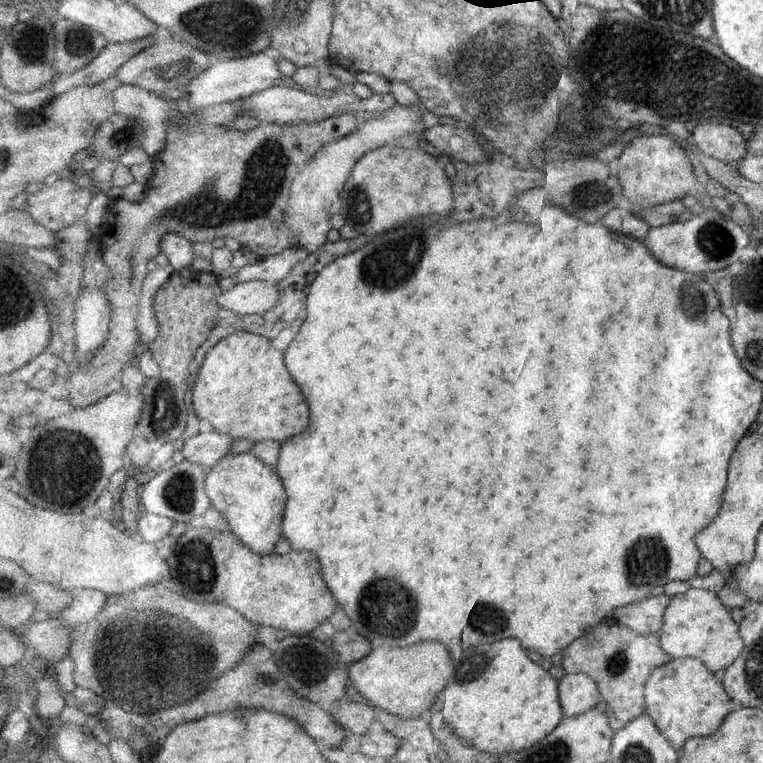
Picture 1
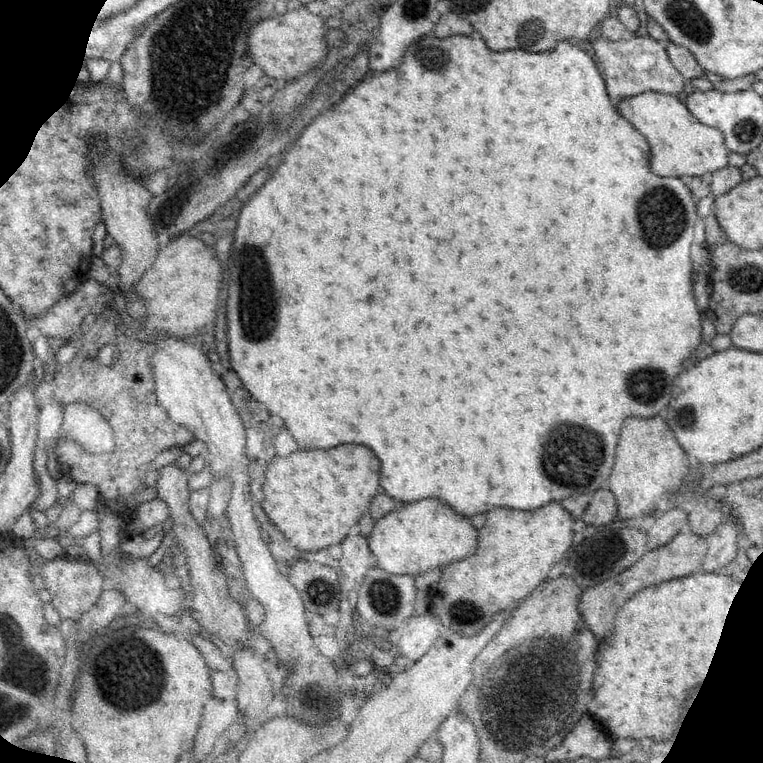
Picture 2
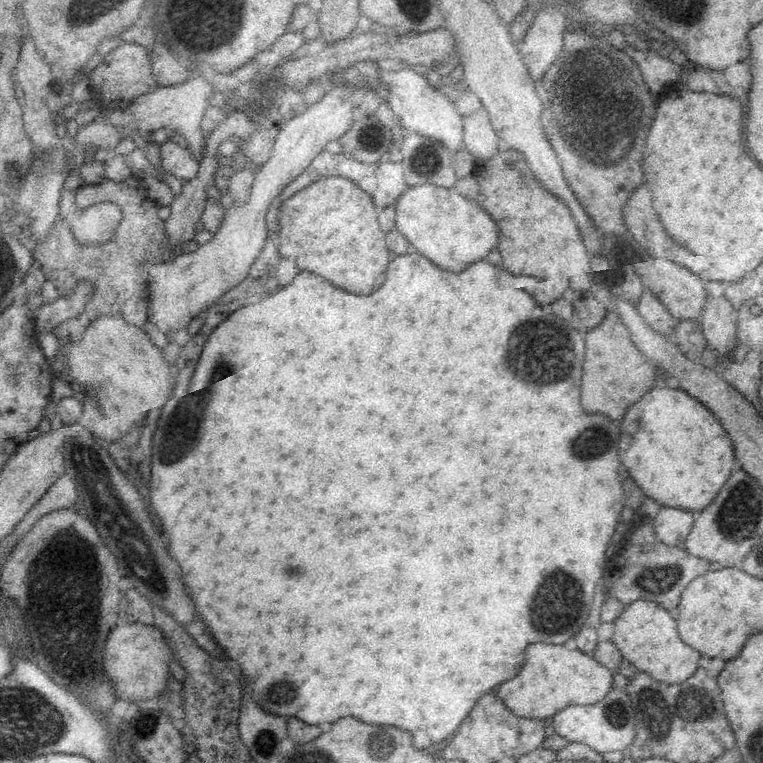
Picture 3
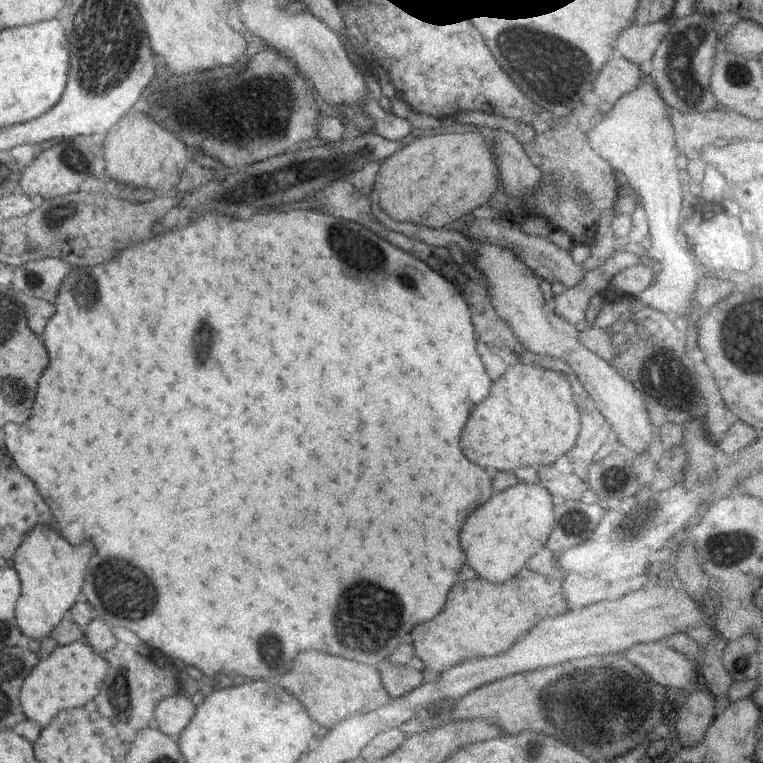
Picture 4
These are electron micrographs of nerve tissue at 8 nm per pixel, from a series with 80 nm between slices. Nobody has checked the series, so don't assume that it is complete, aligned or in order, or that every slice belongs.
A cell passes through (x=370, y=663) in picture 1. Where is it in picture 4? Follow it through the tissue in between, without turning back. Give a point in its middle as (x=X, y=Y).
(x=330, y=689)

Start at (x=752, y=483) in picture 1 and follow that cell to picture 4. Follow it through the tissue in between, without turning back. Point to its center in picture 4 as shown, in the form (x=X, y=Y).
(x=51, y=573)

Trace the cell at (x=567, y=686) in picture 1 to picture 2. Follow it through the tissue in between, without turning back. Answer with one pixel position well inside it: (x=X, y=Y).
(x=750, y=331)

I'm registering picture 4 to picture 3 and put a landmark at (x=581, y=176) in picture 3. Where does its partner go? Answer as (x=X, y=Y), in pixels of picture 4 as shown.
(x=533, y=675)

